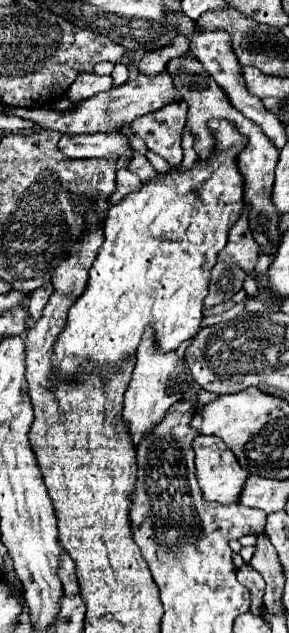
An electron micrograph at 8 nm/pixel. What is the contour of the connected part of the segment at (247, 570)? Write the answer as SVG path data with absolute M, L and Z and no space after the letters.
M242 566L238 570L238 580L250 590L252 594L252 606L250 612L252 614L262 614L262 596L264 596L264 578L252 570L250 566Z

